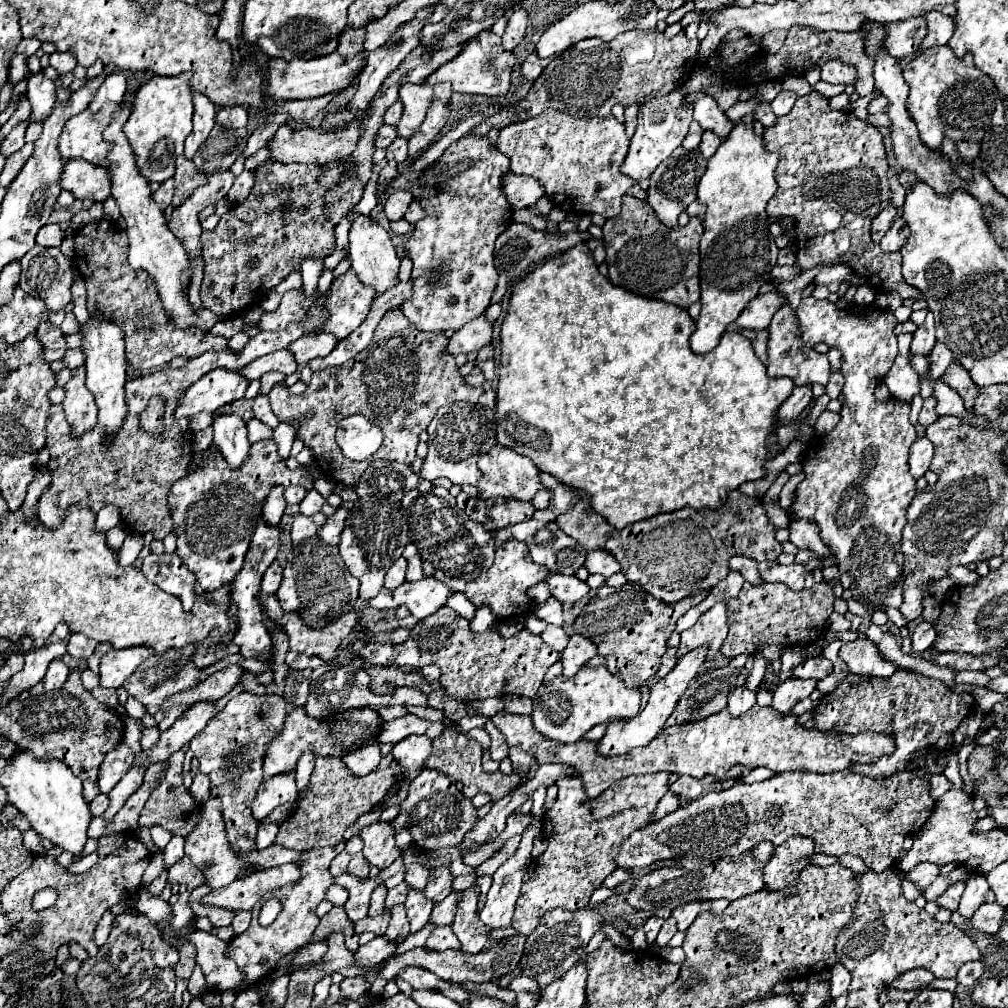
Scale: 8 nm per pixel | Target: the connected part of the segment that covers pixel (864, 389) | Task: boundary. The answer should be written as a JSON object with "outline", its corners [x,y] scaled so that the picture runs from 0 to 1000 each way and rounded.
{"outline":[[[799,295],[799,297],[795,297],[795,303],[793,303],[793,307],[791,307],[791,314],[793,314],[793,320],[795,320],[795,328],[797,328],[797,340],[799,342],[803,342],[803,344],[807,344],[807,342],[811,342],[811,340],[814,340],[814,332],[818,332],[816,334],[816,340],[820,340],[822,344],[830,344],[834,350],[836,350],[836,364],[834,364],[834,370],[838,370],[838,386],[836,386],[836,392],[838,392],[838,400],[836,400],[836,406],[834,406],[834,418],[830,420],[830,424],[824,428],[824,430],[820,430],[820,432],[814,432],[814,434],[809,434],[809,436],[805,436],[803,438],[803,441],[801,441],[801,447],[799,447],[799,457],[797,457],[797,467],[799,467],[799,475],[791,481],[791,497],[789,497],[789,501],[787,501],[787,505],[785,505],[785,513],[789,513],[789,515],[805,515],[805,517],[809,517],[811,521],[813,521],[813,525],[814,525],[814,535],[816,535],[816,539],[826,547],[826,551],[830,553],[830,563],[832,563],[832,568],[834,568],[834,580],[836,580],[836,584],[844,584],[846,586],[846,592],[850,594],[850,596],[854,596],[858,602],[888,602],[888,604],[892,604],[894,602],[894,596],[896,596],[896,592],[894,592],[894,584],[896,584],[896,549],[894,549],[894,527],[896,527],[896,523],[898,523],[898,519],[900,519],[900,503],[902,503],[902,499],[904,499],[904,495],[908,493],[908,473],[904,473],[904,469],[902,469],[902,459],[900,459],[900,455],[902,455],[902,445],[904,445],[904,441],[906,441],[906,436],[910,434],[910,430],[908,430],[908,424],[904,422],[904,418],[902,418],[902,402],[898,400],[898,398],[892,398],[892,396],[888,396],[888,394],[882,394],[882,396],[878,396],[878,398],[870,398],[868,396],[868,384],[876,378],[876,374],[878,374],[878,370],[882,368],[882,364],[886,362],[886,358],[888,358],[888,354],[890,354],[890,334],[888,334],[888,330],[886,330],[886,326],[888,326],[888,322],[892,320],[890,316],[888,316],[888,313],[886,313],[886,309],[882,309],[882,307],[874,307],[874,305],[868,305],[868,303],[846,303],[846,305],[842,305],[842,307],[838,307],[838,309],[832,309],[826,301],[822,301],[820,297],[816,297],[816,299],[811,299],[809,295]]]}

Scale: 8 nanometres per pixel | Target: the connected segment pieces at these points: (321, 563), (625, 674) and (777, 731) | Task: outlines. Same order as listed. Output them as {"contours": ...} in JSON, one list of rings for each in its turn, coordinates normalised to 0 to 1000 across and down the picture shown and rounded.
{"contours":[[[[309,533],[287,547],[275,592],[283,606],[295,606],[307,622],[318,624],[352,600],[354,586],[356,576],[346,570],[334,543],[320,539],[316,533]]],[[[622,578],[600,594],[586,594],[570,614],[568,622],[572,628],[588,634],[594,642],[594,650],[602,654],[602,664],[610,672],[618,674],[622,682],[634,684],[652,668],[654,656],[662,646],[662,634],[670,626],[670,618],[676,610],[678,608],[668,606],[662,598],[642,590],[638,582]]],[[[747,699],[741,707],[733,711],[725,711],[721,703],[699,711],[689,717],[678,717],[662,721],[654,731],[650,731],[642,741],[628,743],[620,749],[612,751],[598,751],[592,747],[592,735],[576,733],[568,739],[559,739],[555,735],[543,733],[531,721],[527,711],[509,709],[495,705],[489,709],[491,721],[501,729],[505,741],[517,741],[521,747],[533,753],[535,759],[539,757],[557,757],[563,761],[570,761],[572,769],[578,773],[580,789],[584,793],[594,791],[598,785],[606,781],[606,777],[624,771],[624,769],[638,769],[638,767],[672,767],[672,769],[686,769],[695,773],[699,769],[707,769],[717,773],[719,767],[731,757],[735,761],[761,761],[767,767],[777,765],[805,765],[805,767],[828,767],[838,765],[844,759],[852,757],[868,757],[876,749],[884,749],[888,745],[888,733],[876,727],[816,727],[813,723],[799,723],[793,719],[791,711],[785,707],[773,707],[767,701],[753,701]]]]}

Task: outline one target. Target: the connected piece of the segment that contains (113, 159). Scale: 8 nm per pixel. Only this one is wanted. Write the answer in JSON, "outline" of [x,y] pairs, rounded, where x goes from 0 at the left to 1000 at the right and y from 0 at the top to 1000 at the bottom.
{"outline":[[[128,94],[128,98],[120,104],[120,108],[112,114],[110,122],[106,124],[106,130],[102,130],[102,138],[110,144],[110,148],[106,152],[110,193],[120,207],[120,213],[124,217],[124,229],[128,233],[128,263],[134,267],[144,267],[146,271],[152,273],[152,277],[156,281],[156,289],[158,289],[160,299],[162,299],[162,305],[170,313],[170,318],[174,322],[178,322],[178,324],[193,322],[205,330],[209,326],[209,322],[213,322],[217,318],[217,314],[209,309],[203,309],[203,307],[193,311],[186,293],[182,293],[180,279],[182,279],[182,273],[186,271],[186,265],[188,265],[186,251],[182,249],[182,243],[178,241],[178,237],[174,237],[174,233],[168,229],[164,211],[154,203],[154,199],[150,195],[148,180],[138,172],[134,152],[130,150],[130,144],[120,130],[120,126],[128,118],[130,110],[132,110],[132,94]]]}

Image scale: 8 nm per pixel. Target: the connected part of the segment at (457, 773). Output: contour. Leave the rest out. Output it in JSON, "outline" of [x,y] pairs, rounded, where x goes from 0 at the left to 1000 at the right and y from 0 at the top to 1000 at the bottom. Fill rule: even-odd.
{"outline":[[[443,721],[436,731],[441,731],[439,733],[430,733],[430,743],[428,743],[428,749],[424,751],[424,757],[422,761],[424,763],[436,763],[439,767],[445,767],[451,775],[457,775],[459,778],[458,787],[461,791],[471,791],[475,785],[481,785],[485,789],[489,789],[489,795],[495,795],[499,789],[503,789],[503,785],[509,785],[517,771],[513,765],[509,765],[509,769],[499,769],[497,765],[491,765],[491,767],[481,767],[477,763],[477,739],[463,731],[461,727],[455,727],[455,725],[449,725],[447,721]]]}

